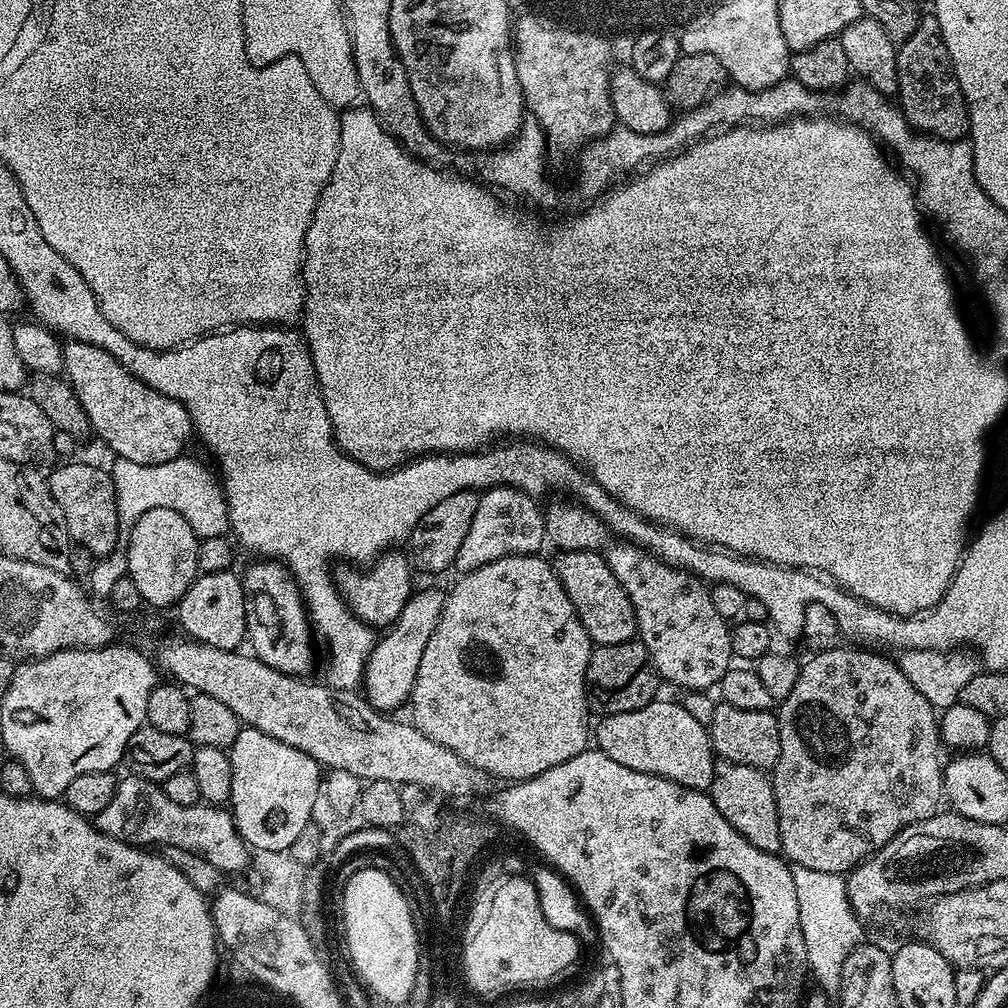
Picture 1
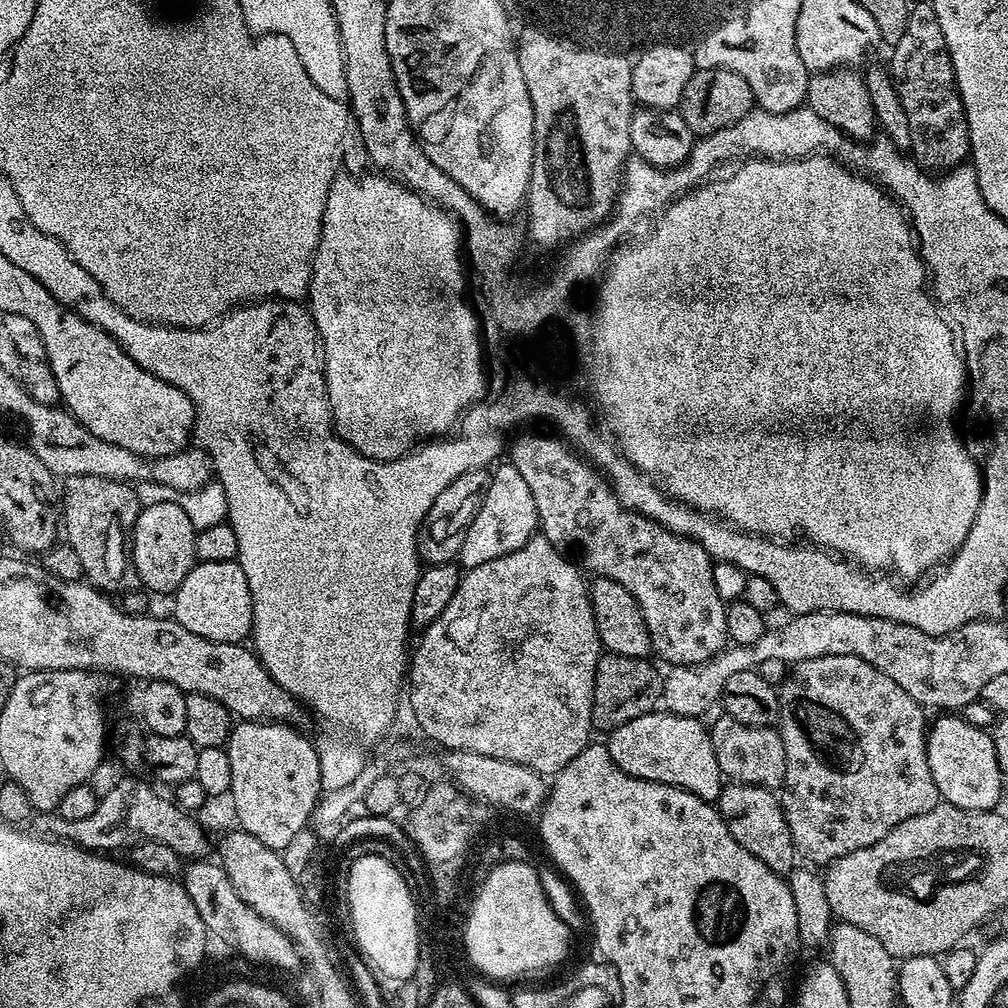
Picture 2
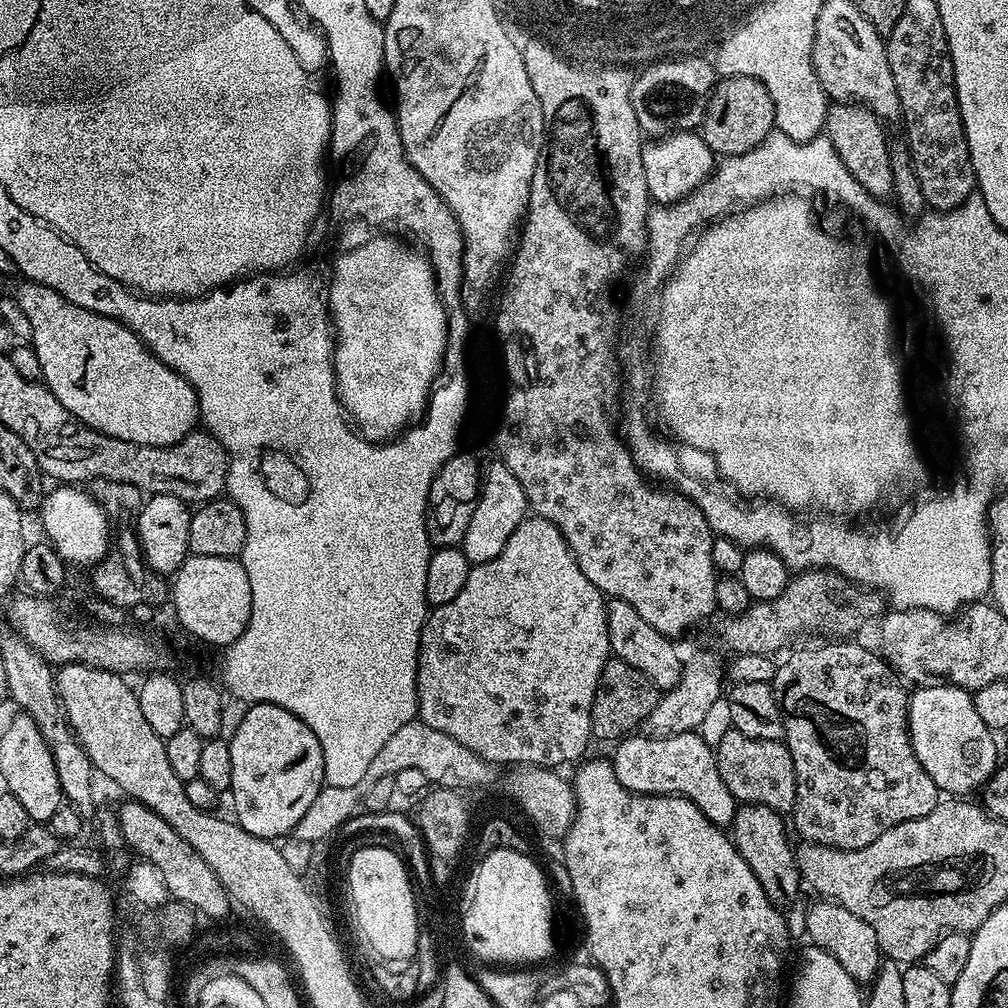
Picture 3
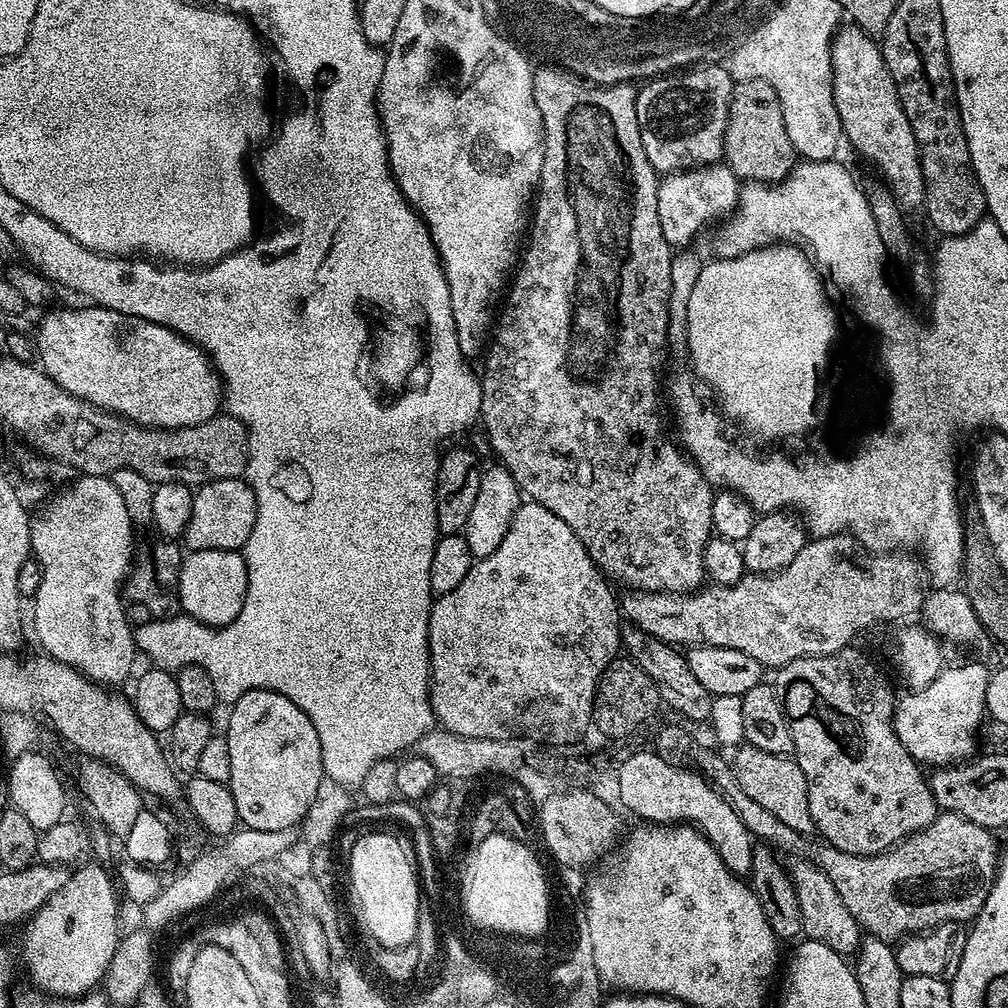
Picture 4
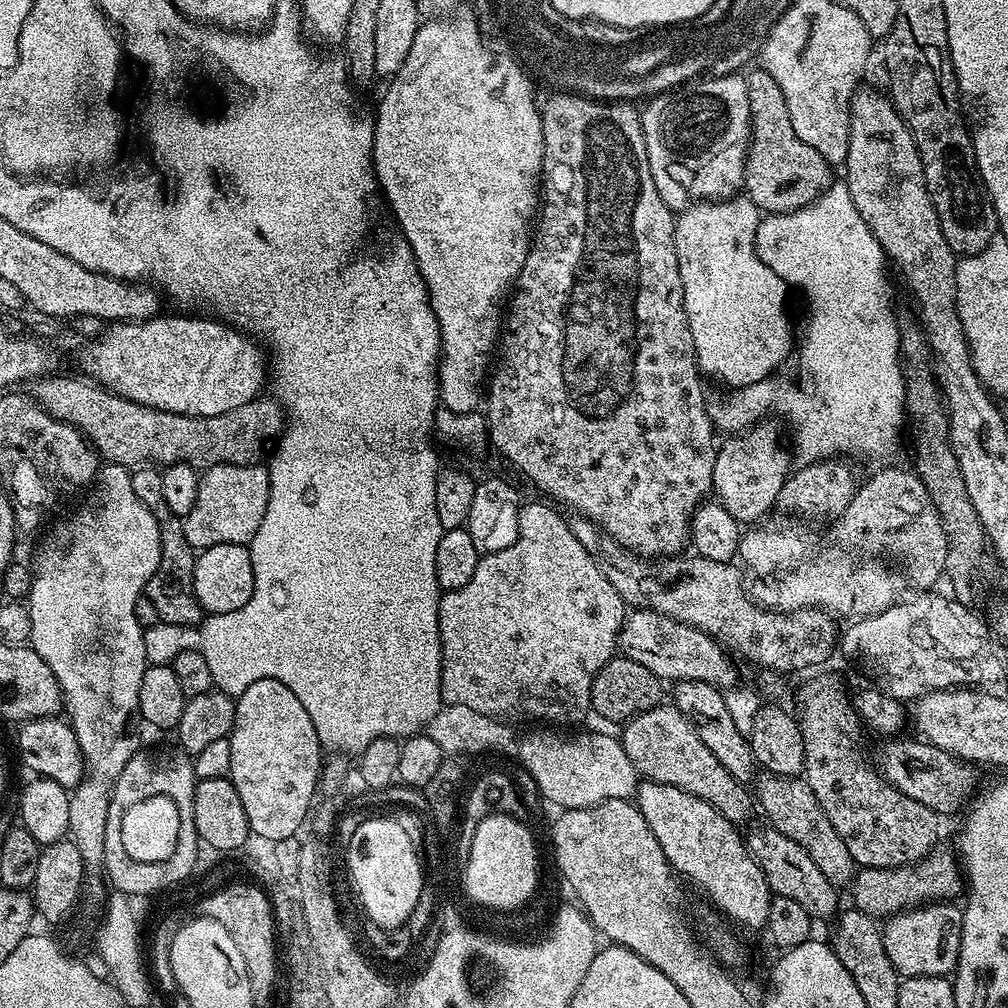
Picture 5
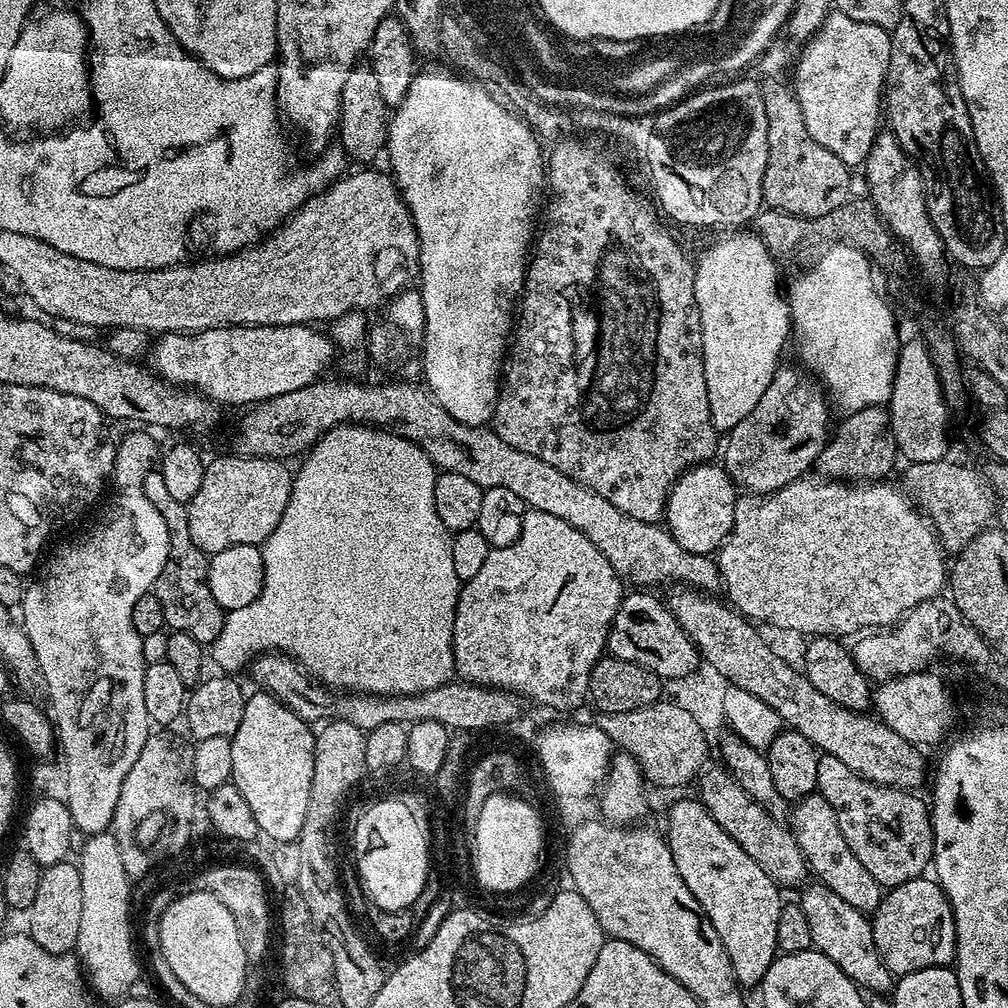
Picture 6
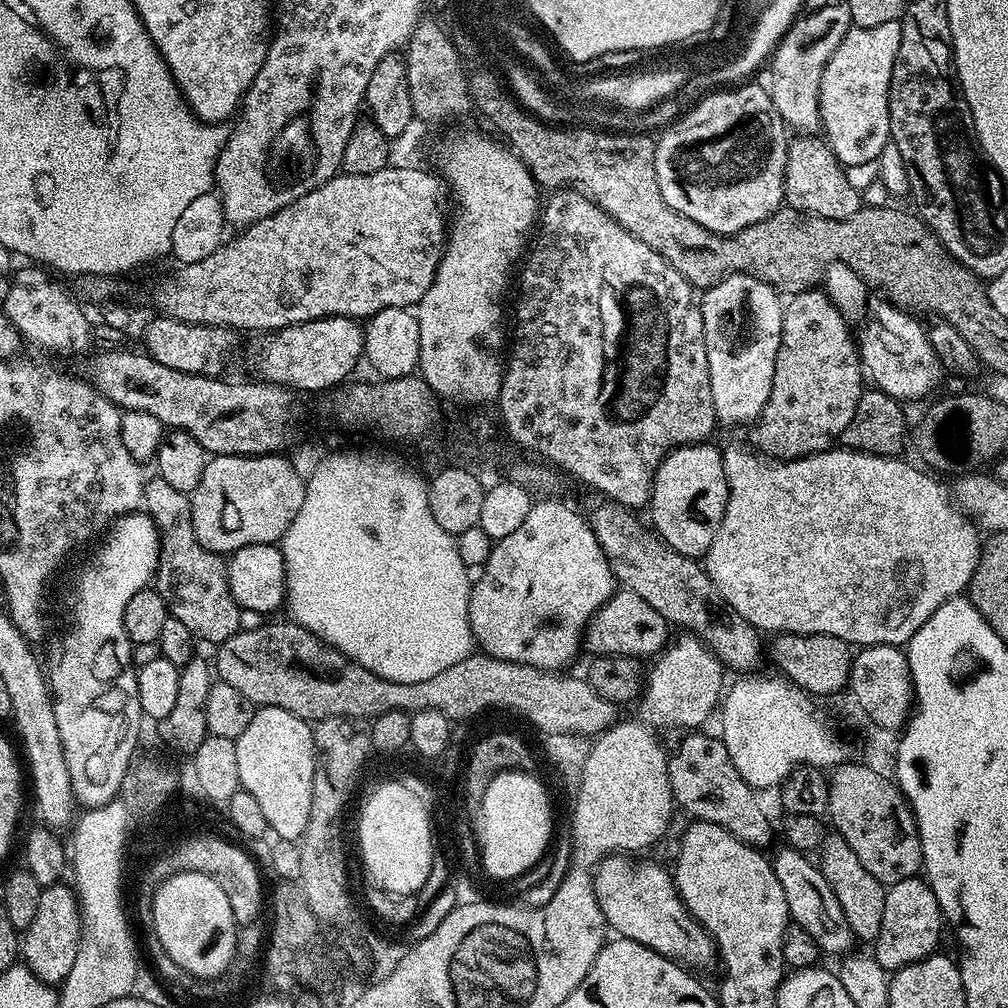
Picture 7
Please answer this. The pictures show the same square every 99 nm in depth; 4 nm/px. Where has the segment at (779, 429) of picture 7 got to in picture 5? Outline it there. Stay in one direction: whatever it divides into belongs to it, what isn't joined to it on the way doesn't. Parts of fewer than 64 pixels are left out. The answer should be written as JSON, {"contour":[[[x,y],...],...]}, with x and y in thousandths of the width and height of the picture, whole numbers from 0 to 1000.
{"contour":[[[751,419],[747,421],[745,425],[735,428],[733,431],[725,432],[719,440],[715,439],[710,445],[710,457],[708,458],[708,470],[706,471],[706,488],[708,489],[709,495],[716,501],[716,503],[720,505],[720,507],[722,507],[722,509],[726,511],[727,514],[734,517],[735,521],[738,522],[746,522],[751,518],[757,517],[754,515],[756,515],[762,507],[771,503],[770,495],[773,492],[773,487],[776,486],[778,477],[782,475],[784,471],[784,463],[782,464],[782,450],[778,446],[777,442],[774,441],[773,427],[770,426],[766,421],[758,420],[759,419]]]}

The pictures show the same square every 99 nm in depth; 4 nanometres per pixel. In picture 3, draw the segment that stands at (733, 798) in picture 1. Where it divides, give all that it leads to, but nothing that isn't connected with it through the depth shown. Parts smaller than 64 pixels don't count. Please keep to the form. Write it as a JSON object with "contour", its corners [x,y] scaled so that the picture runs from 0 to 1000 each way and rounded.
{"contour":[[[734,798],[731,801],[724,818],[726,837],[740,851],[740,859],[748,863],[748,871],[756,875],[756,883],[760,883],[760,891],[769,901],[781,903],[791,896],[790,888],[796,882],[794,864],[790,858],[790,841],[782,834],[783,822],[777,809],[764,800],[751,798]]]}

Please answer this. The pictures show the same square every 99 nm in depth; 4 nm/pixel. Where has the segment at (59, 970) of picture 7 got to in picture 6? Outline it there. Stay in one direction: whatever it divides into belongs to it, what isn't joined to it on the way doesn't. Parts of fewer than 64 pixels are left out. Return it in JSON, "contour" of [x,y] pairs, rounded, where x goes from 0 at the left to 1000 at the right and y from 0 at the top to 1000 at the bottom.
{"contour":[[[70,852],[47,858],[38,871],[38,887],[26,903],[28,928],[50,946],[70,945],[77,935],[77,918],[81,916],[81,867]]]}

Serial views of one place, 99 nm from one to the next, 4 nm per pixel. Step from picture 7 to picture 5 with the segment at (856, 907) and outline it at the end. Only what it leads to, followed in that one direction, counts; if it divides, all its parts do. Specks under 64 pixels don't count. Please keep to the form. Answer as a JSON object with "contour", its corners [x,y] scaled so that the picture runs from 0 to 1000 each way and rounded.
{"contour":[[[765,768],[755,769],[755,774],[749,775],[748,794],[758,805],[758,810],[763,813],[765,820],[774,825],[784,835],[792,835],[804,851],[808,851],[808,859],[823,871],[823,875],[830,879],[840,878],[844,870],[851,864],[851,858],[847,851],[843,851],[843,843],[839,843],[839,835],[831,831],[831,823],[823,816],[823,812],[819,812],[819,804],[812,800],[812,792],[808,792],[808,784],[804,784],[801,774],[797,772],[787,772],[784,770],[767,770]]]}

